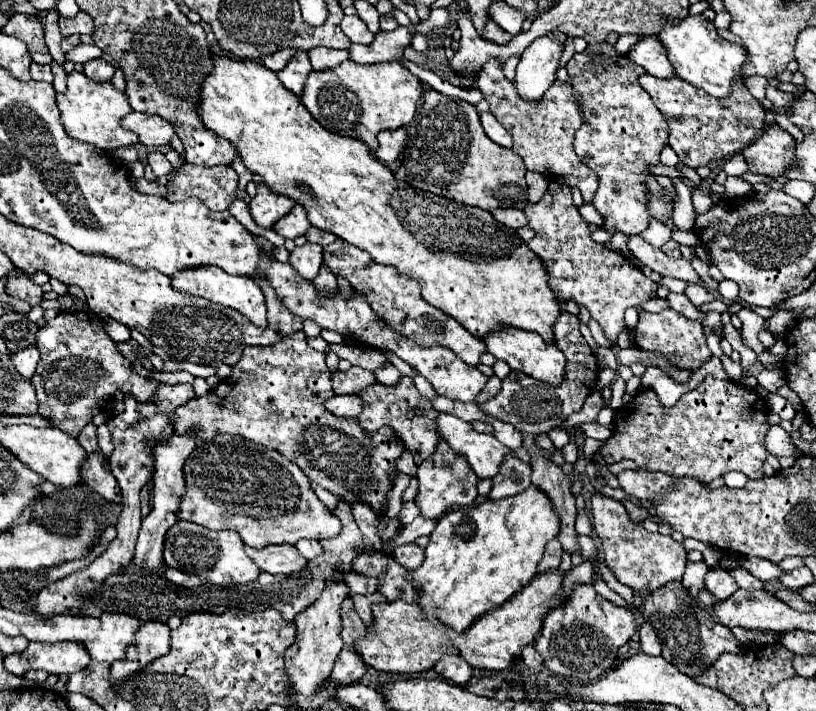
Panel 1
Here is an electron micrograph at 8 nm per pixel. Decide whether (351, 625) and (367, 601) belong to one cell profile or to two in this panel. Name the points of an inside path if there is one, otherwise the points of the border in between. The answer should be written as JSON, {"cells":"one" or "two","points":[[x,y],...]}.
{"cells":"two","points":[[352,598],[355,610],[358,612],[359,618],[362,619],[362,621],[367,626]]}

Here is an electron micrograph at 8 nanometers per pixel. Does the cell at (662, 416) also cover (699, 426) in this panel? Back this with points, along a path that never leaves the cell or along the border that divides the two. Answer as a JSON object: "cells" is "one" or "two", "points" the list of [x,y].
{"cells":"one","points":[[696,427]]}

